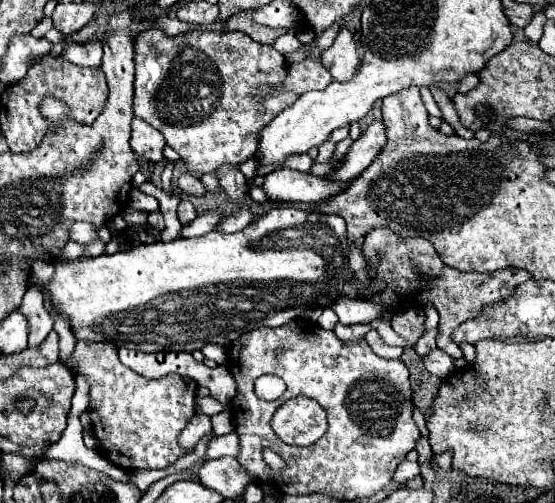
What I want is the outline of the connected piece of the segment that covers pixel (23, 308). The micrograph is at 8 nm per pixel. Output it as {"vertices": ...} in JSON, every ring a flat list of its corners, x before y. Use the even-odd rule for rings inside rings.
{"vertices":[[30,288,24,294,24,300,18,308,28,320,32,348,38,346,48,336,48,332,52,330,52,324,54,324,54,316,46,308,36,308,36,302,42,302,42,300,44,300,44,296,40,296,40,292,36,292,36,288]]}

